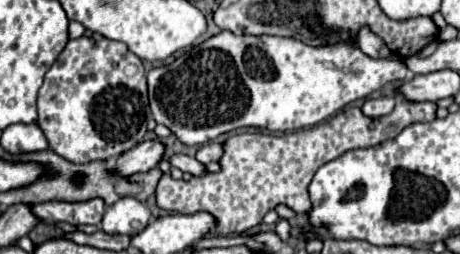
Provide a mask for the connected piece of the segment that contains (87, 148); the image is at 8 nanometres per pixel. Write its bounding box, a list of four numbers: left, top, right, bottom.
[38,37,150,163]

